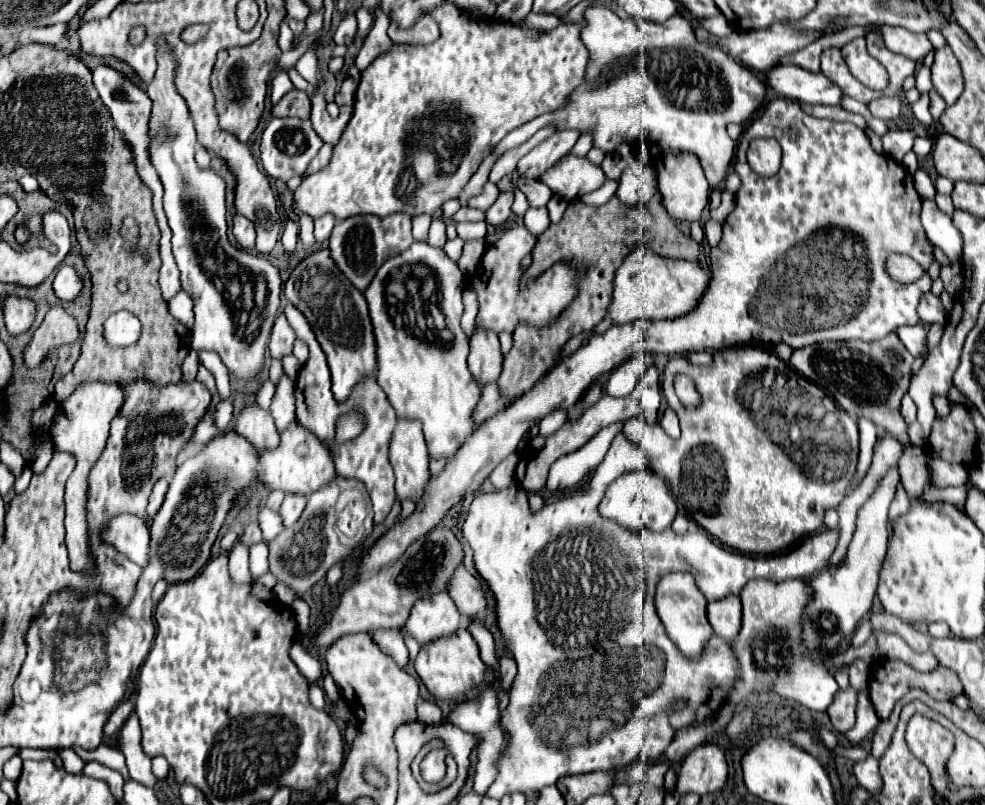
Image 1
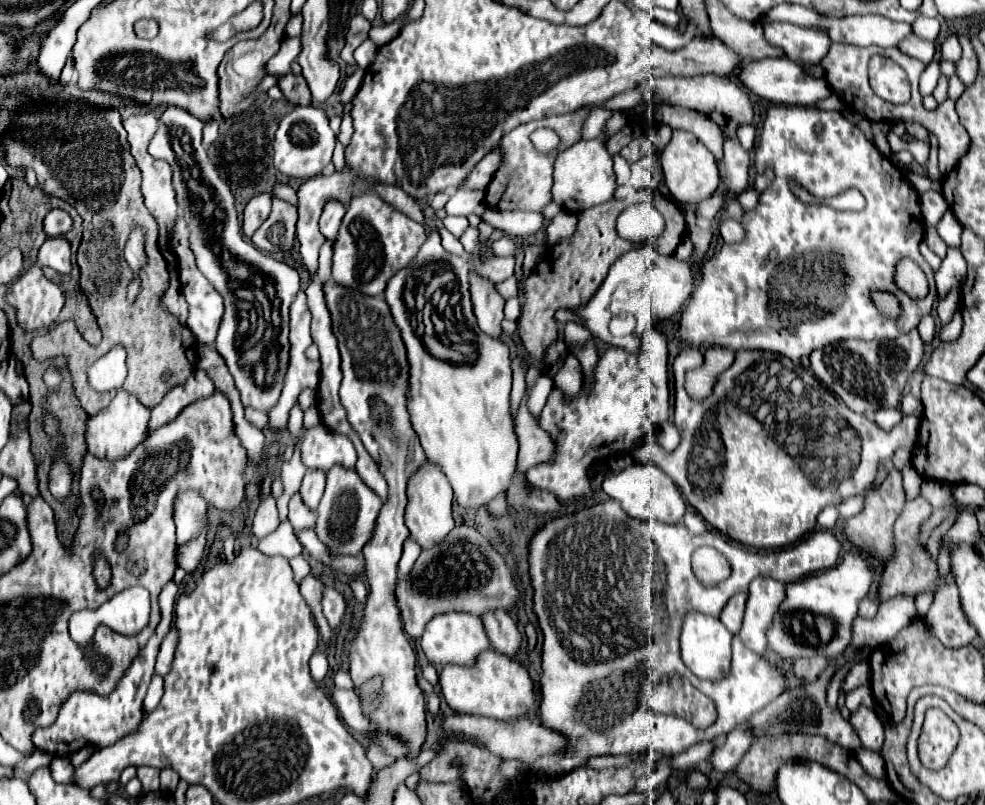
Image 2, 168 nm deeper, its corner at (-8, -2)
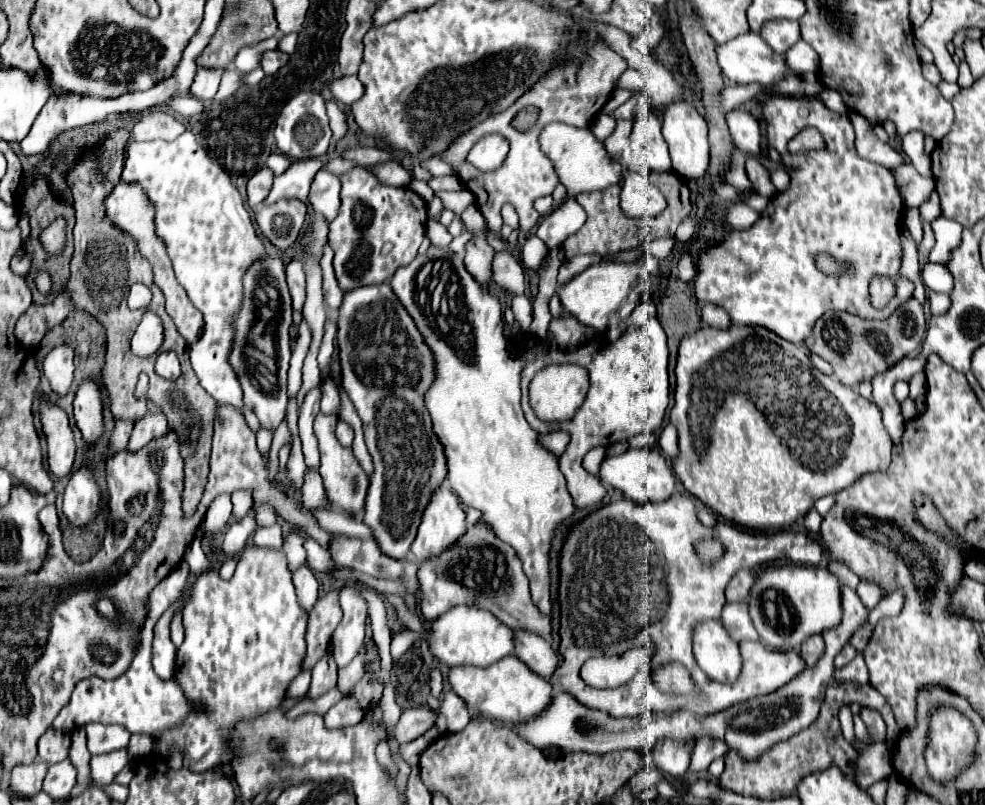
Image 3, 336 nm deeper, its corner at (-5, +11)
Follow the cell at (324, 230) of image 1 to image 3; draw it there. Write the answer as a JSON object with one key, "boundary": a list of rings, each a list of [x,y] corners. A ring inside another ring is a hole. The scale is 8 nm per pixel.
{"boundary":[[[322,169],[318,171],[312,189],[310,189],[310,203],[316,213],[324,217],[326,223],[334,221],[334,215],[338,215],[338,203],[340,203],[340,179]]]}

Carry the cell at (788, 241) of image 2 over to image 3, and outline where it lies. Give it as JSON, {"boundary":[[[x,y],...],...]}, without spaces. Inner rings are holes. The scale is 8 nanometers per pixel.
{"boundary":[[[772,95],[764,101],[762,115],[766,121],[766,143],[768,147],[774,147],[780,153],[780,161],[786,173],[790,175],[790,185],[786,191],[780,191],[770,197],[770,203],[750,229],[730,231],[724,241],[720,241],[718,245],[708,245],[700,251],[696,261],[698,279],[694,281],[694,293],[700,305],[718,305],[730,315],[734,325],[766,327],[768,331],[776,331],[778,337],[796,345],[804,345],[804,339],[810,337],[814,323],[826,311],[846,311],[862,319],[888,319],[914,293],[914,283],[906,277],[900,277],[898,273],[902,263],[900,231],[906,207],[892,171],[884,165],[862,159],[854,149],[854,129],[850,119],[846,115],[826,109],[822,99],[818,97]],[[806,127],[816,127],[820,131],[824,147],[788,153],[788,141],[792,141]],[[817,252],[828,253],[834,261],[846,265],[848,269],[838,275],[826,275],[818,271]],[[874,275],[896,277],[898,295],[884,311],[876,311],[868,301],[868,283]]]}

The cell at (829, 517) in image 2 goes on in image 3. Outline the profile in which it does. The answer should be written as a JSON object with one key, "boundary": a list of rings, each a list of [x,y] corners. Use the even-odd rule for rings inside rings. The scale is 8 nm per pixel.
{"boundary":[[[812,508],[804,518],[804,526],[811,534],[819,534],[820,526],[822,523],[822,516],[816,511],[815,508]]]}

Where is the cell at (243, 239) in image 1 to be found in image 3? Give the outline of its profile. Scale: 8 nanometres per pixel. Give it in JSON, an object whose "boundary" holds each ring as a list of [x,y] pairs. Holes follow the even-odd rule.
{"boundary":[[[260,169],[250,181],[248,181],[248,205],[250,209],[254,209],[256,205],[260,205],[268,193],[270,193],[270,187],[272,187],[272,181],[274,181],[274,175],[270,169]]]}

